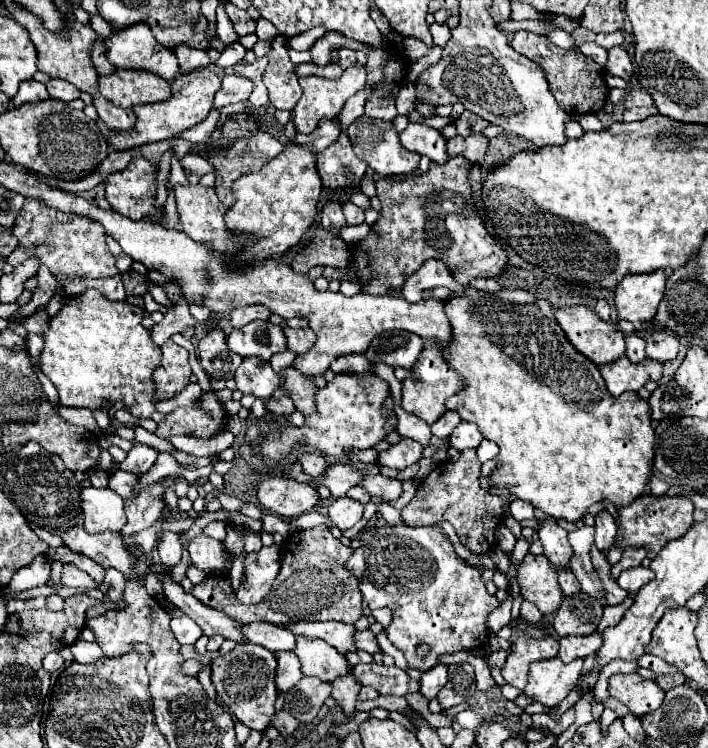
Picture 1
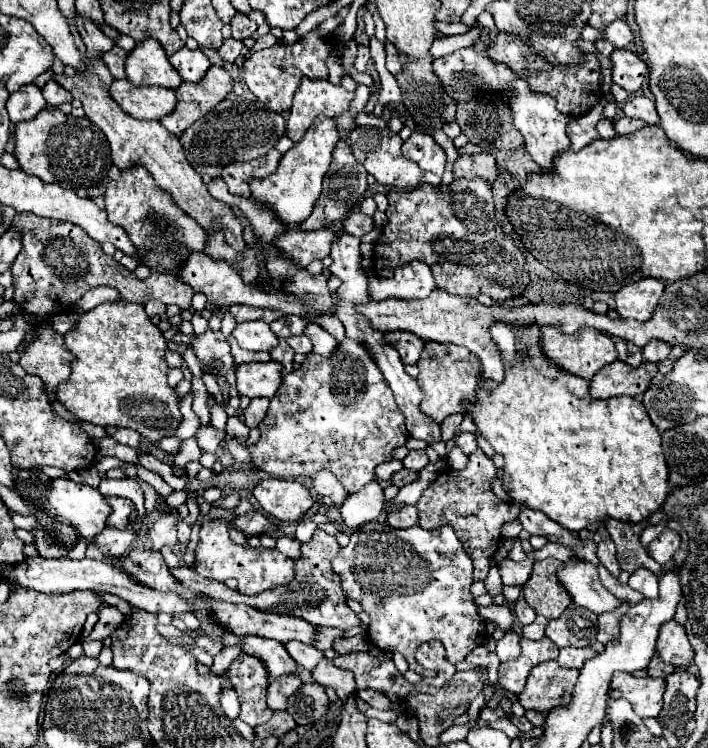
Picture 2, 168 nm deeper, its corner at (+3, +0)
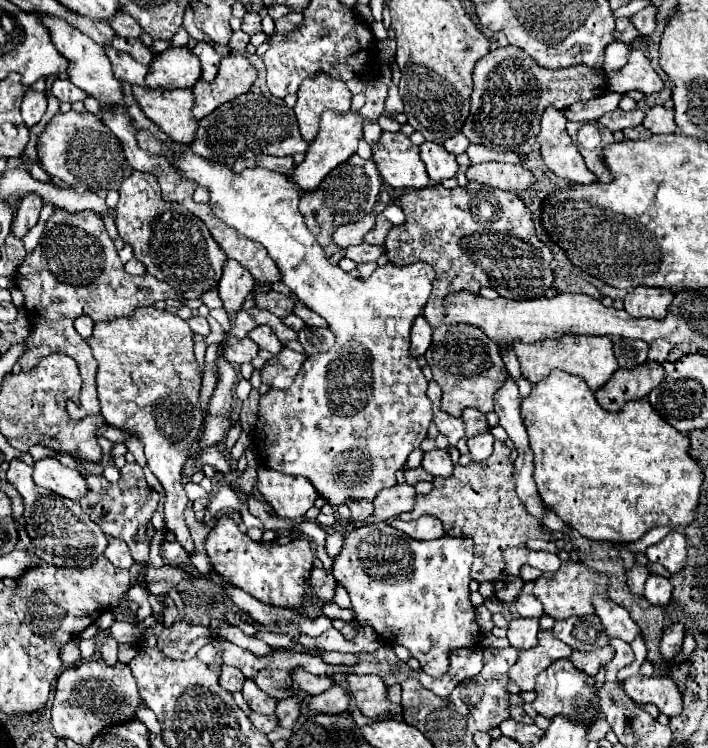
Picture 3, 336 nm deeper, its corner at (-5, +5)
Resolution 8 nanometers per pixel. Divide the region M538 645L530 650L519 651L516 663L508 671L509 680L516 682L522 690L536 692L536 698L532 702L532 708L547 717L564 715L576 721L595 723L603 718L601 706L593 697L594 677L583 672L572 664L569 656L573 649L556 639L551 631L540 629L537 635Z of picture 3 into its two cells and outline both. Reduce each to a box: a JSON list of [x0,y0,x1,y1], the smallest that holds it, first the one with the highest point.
[[508,629,573,691],[532,658,603,723]]

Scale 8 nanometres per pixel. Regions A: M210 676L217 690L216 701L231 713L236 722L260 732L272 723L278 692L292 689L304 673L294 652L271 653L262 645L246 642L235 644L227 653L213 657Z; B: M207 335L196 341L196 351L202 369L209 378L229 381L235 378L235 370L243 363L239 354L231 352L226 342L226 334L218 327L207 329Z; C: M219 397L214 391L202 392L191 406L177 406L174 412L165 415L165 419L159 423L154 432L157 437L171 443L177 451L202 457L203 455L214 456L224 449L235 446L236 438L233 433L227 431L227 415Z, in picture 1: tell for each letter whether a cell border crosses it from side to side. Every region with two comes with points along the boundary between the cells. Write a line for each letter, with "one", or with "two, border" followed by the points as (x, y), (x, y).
A: two, border (274, 653), (276, 659), (274, 685), (278, 691)
B: one
C: two, border (226, 430), (213, 438), (174, 434), (167, 440)

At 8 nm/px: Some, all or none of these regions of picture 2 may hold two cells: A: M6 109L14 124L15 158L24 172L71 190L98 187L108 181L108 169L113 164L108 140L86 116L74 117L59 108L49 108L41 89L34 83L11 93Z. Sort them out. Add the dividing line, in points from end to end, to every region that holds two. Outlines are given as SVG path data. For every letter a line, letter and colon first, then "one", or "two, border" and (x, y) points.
A: two, border (48, 107), (44, 108), (34, 118), (22, 120), (14, 125)

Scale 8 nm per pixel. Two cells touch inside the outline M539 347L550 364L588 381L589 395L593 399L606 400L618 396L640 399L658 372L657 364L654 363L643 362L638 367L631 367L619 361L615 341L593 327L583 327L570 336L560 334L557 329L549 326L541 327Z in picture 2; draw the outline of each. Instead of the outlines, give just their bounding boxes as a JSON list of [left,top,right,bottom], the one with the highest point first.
[[539,326,618,382],[589,361,657,400]]

